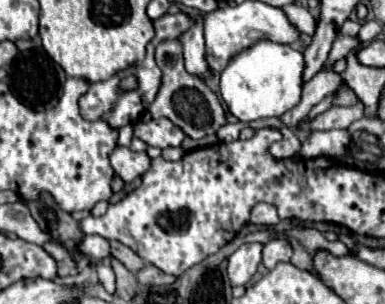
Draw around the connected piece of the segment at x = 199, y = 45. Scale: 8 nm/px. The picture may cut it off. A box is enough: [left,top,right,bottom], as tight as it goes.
[182,17,212,81]

